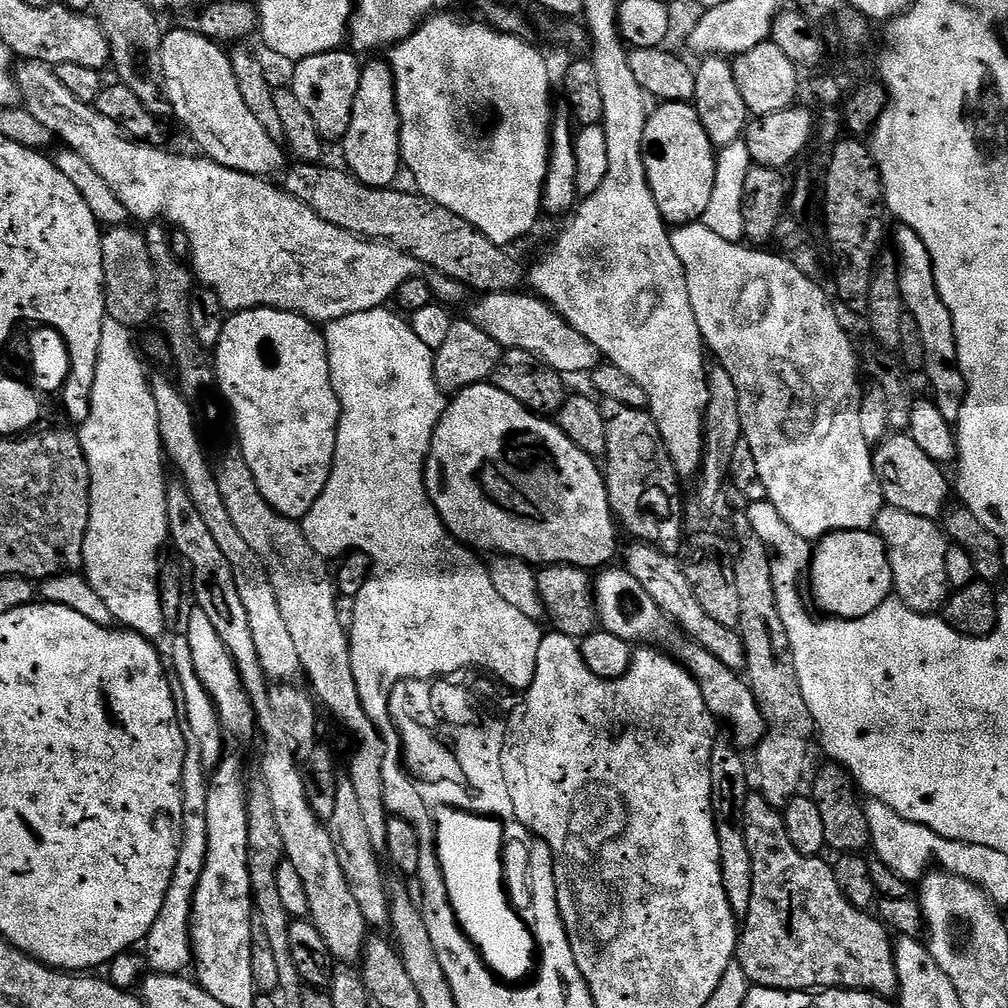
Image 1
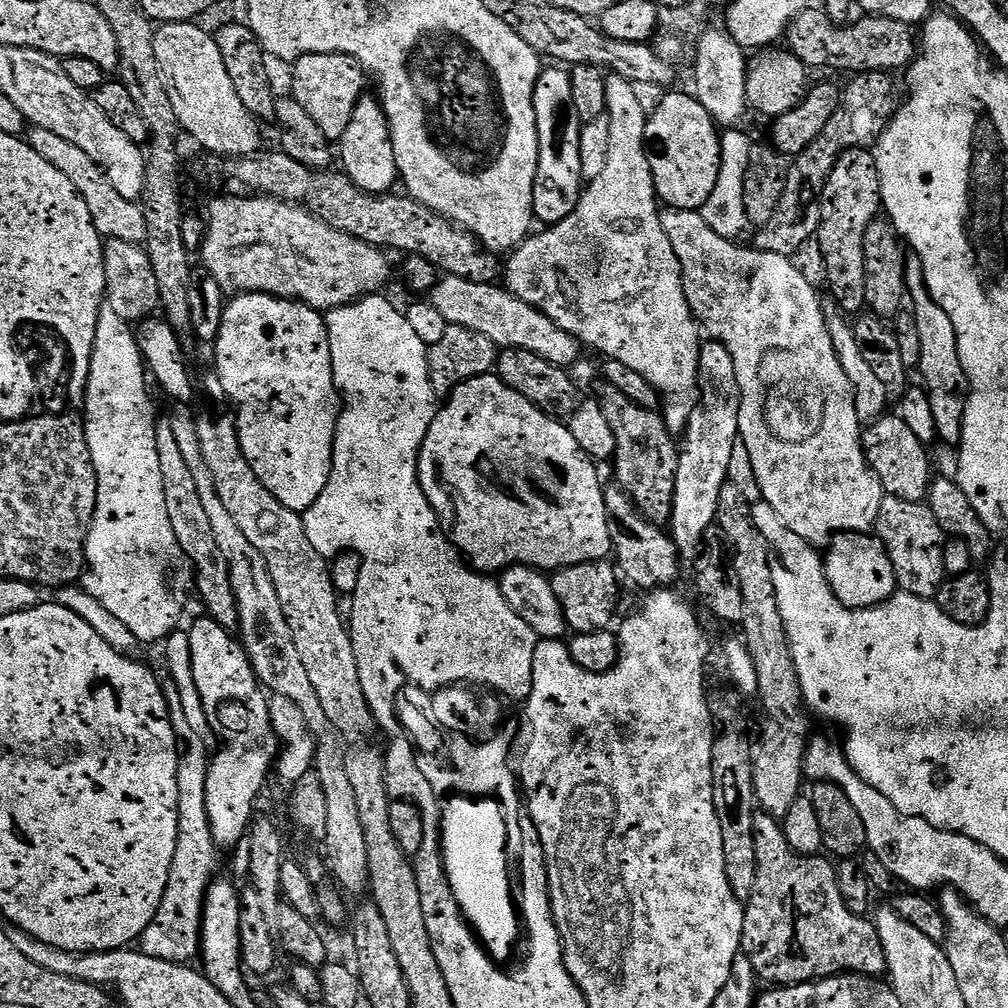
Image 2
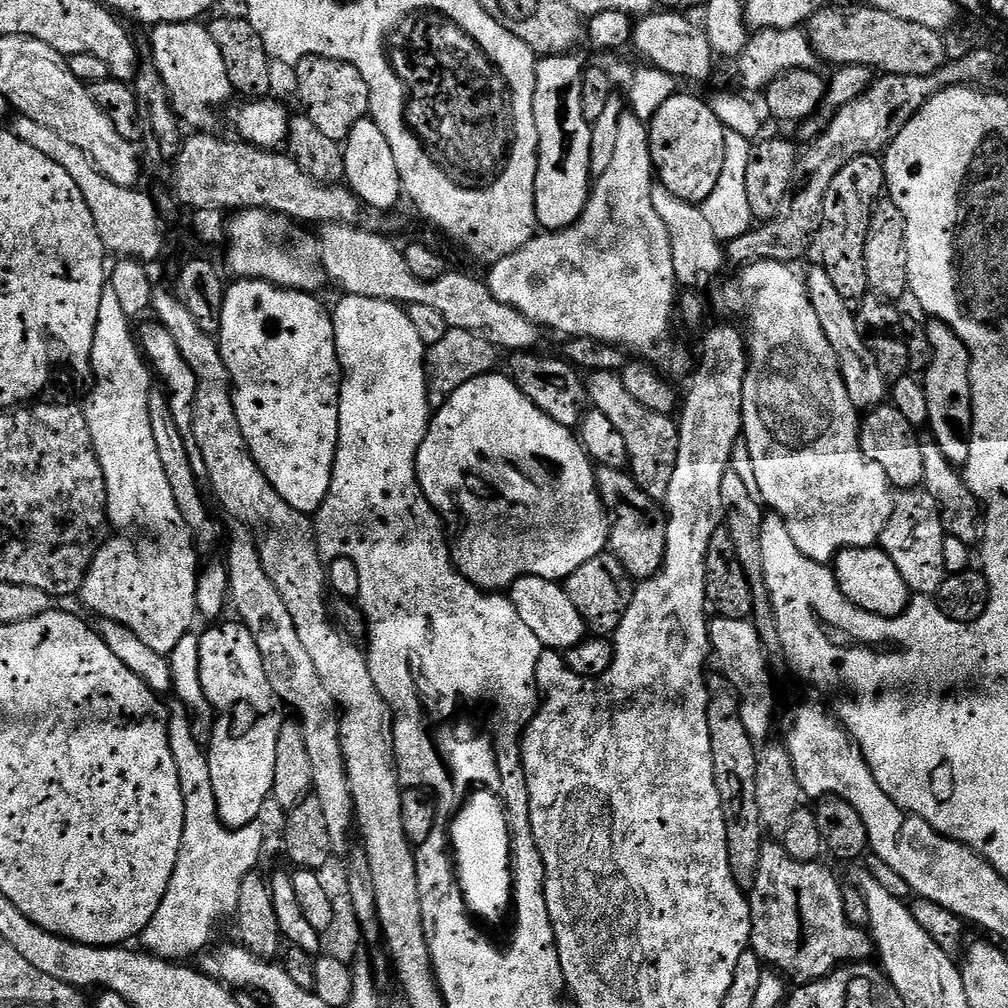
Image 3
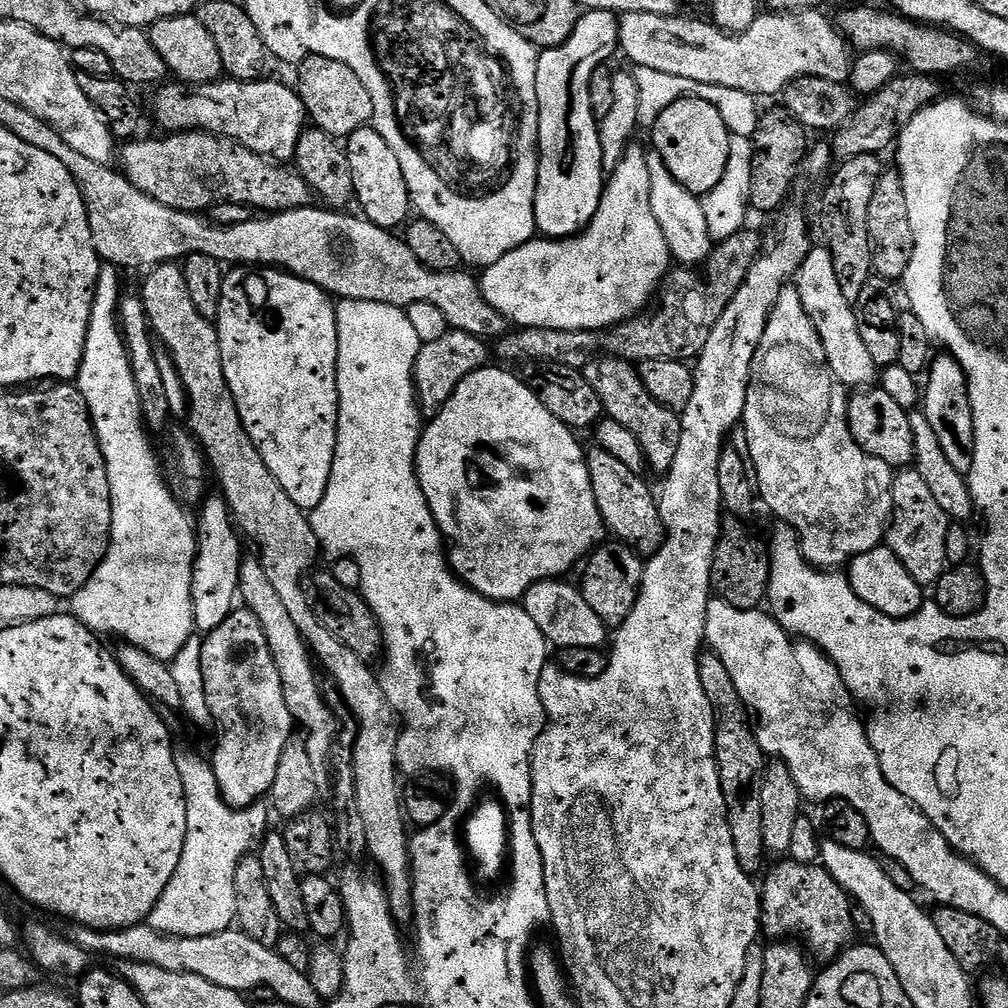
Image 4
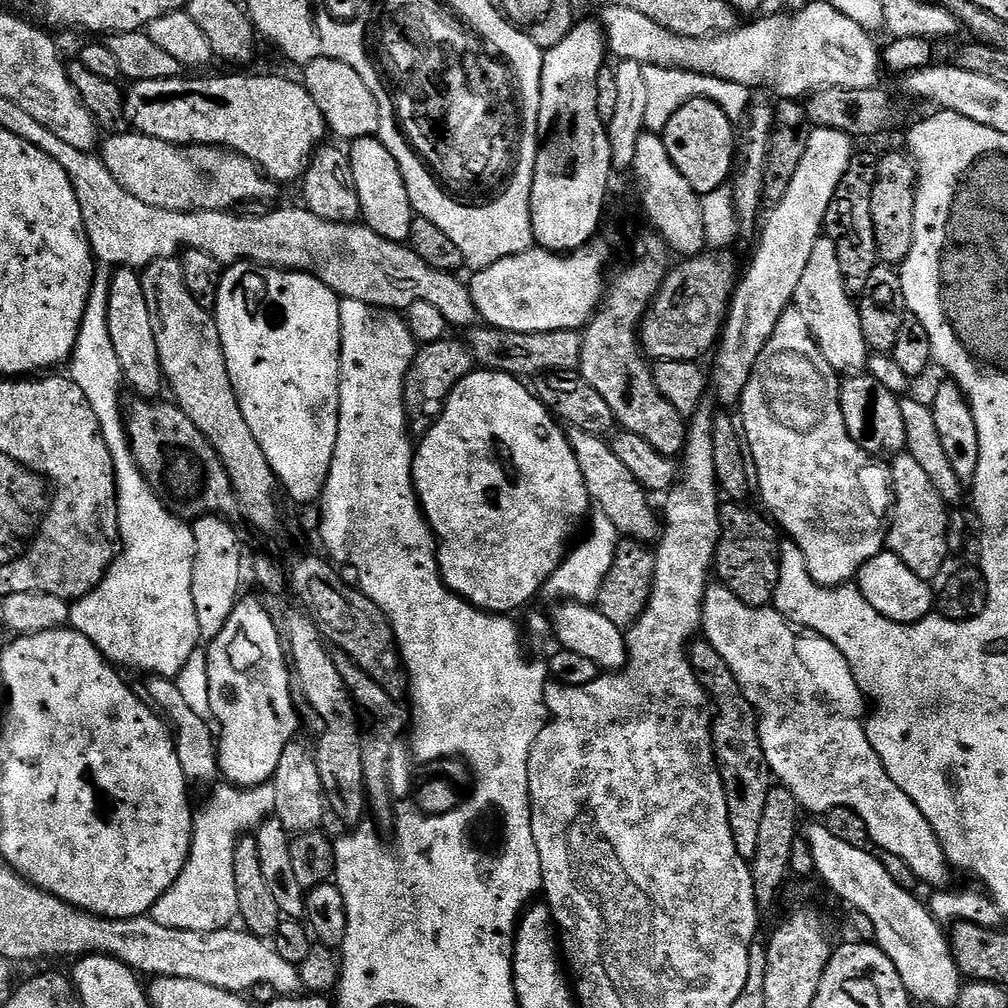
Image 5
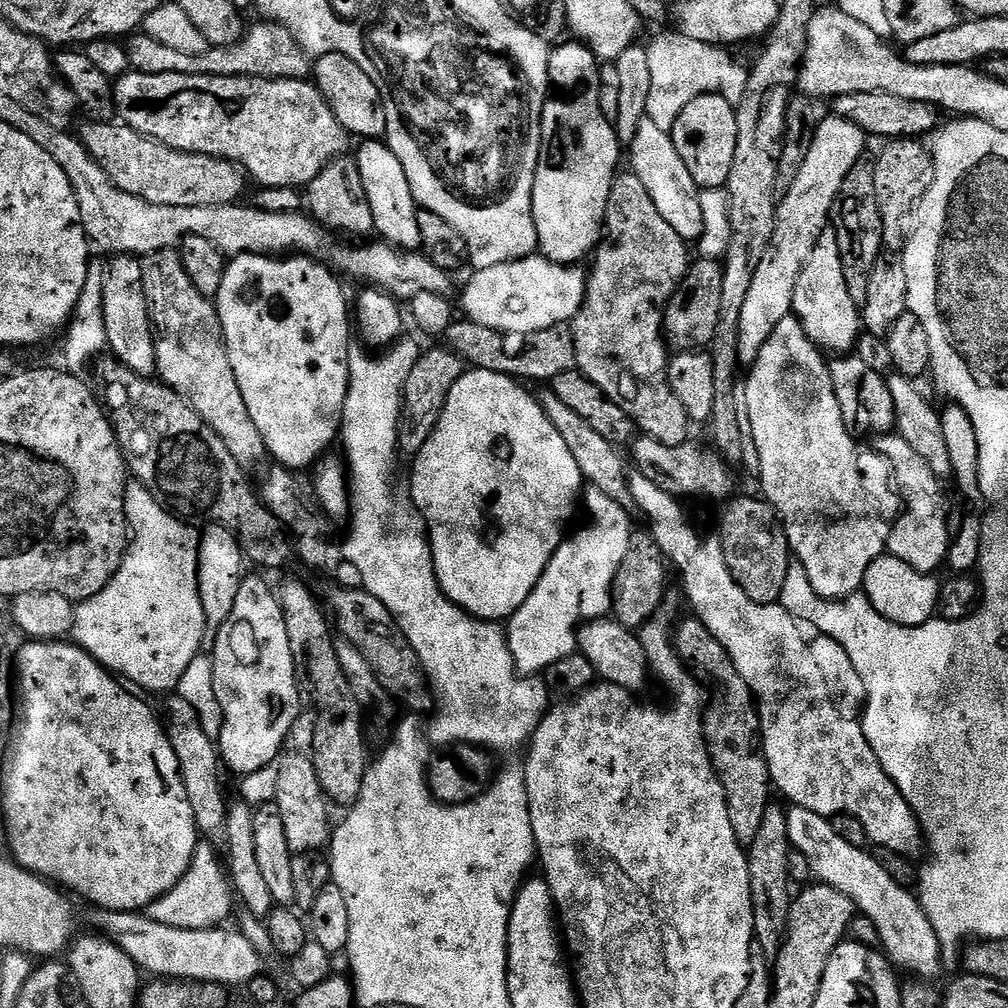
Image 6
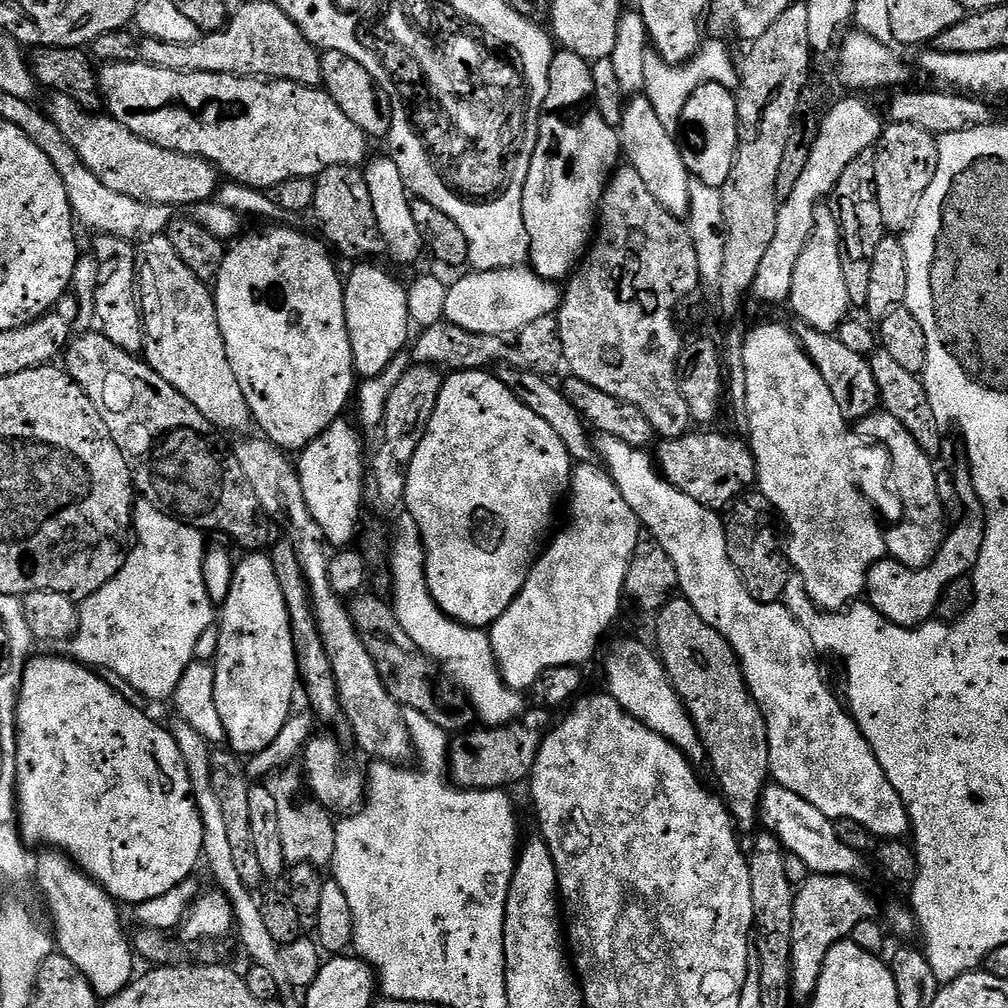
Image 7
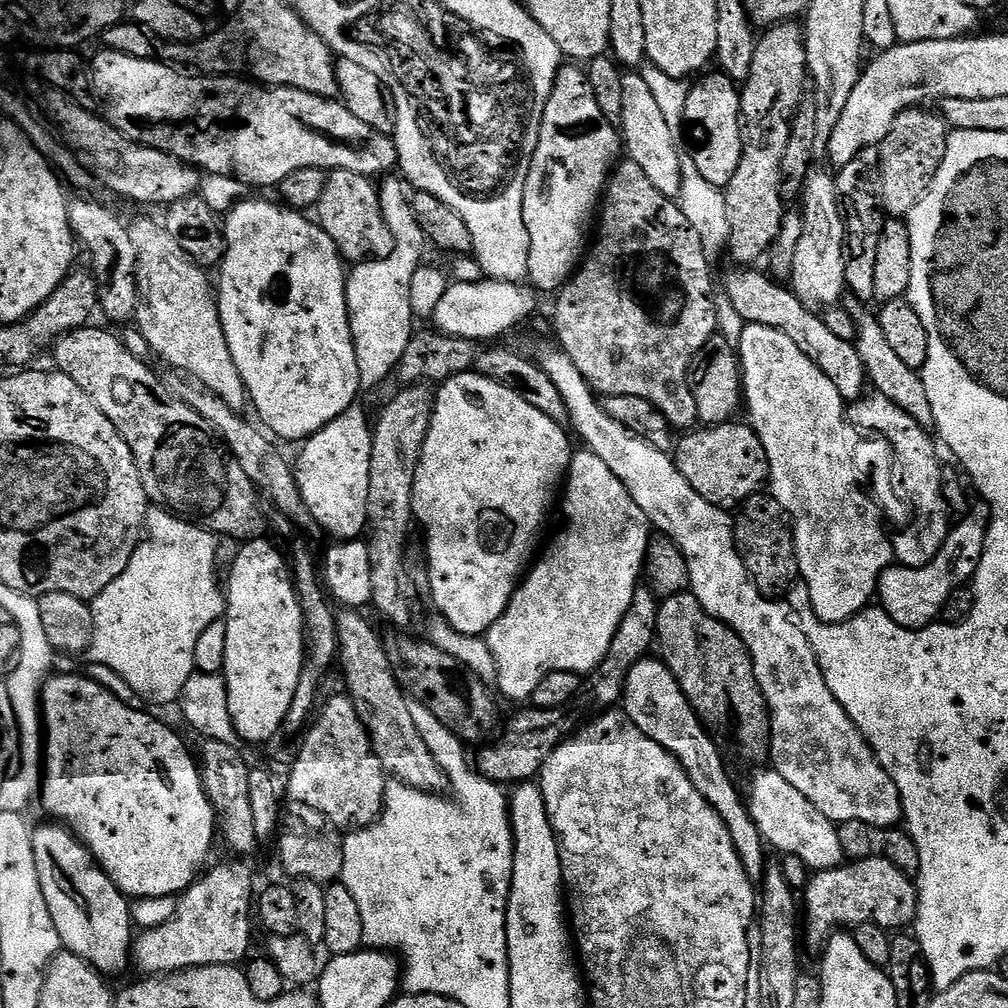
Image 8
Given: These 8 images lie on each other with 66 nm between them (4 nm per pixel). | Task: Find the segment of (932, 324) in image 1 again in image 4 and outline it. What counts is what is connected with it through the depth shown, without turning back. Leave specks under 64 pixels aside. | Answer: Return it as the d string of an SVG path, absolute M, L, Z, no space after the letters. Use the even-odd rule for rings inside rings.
M940 354L928 365L926 383L922 388L922 411L926 422L934 430L946 459L958 474L967 477L974 466L974 414L970 402L968 379L962 366L952 356Z

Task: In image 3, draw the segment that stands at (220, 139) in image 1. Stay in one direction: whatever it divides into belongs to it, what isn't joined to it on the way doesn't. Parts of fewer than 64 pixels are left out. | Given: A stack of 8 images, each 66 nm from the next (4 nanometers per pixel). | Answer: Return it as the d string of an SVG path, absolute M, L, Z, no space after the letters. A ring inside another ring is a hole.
M203 23L190 24L158 24L151 29L152 32L152 56L151 63L156 65L160 72L162 82L166 86L168 95L172 98L172 106L176 109L176 115L185 125L192 130L212 130L216 124L216 108L220 108L228 99L234 96L230 77L226 74L226 62L222 62L222 53L214 38L208 32Z

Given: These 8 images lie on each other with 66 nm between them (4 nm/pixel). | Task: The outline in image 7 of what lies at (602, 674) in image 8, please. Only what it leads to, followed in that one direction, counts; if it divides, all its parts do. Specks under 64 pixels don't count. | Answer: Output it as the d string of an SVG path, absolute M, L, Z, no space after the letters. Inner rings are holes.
M543 706L525 711L515 724L502 728L481 727L481 732L468 730L451 741L447 771L455 787L465 790L508 790L519 780L527 781L538 758L544 737L553 727L553 713Z

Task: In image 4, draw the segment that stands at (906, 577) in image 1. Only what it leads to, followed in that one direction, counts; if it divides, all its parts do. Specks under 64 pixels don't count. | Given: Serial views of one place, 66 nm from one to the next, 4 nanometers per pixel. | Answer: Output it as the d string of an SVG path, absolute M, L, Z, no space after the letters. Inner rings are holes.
M900 470L895 473L892 480L892 516L890 512L890 523L886 528L886 547L892 551L906 566L910 578L918 582L921 586L934 586L944 575L949 567L946 552L946 536L950 521L942 506L938 506L938 501L934 499L934 494L930 491L930 486L926 486L926 478L914 470Z

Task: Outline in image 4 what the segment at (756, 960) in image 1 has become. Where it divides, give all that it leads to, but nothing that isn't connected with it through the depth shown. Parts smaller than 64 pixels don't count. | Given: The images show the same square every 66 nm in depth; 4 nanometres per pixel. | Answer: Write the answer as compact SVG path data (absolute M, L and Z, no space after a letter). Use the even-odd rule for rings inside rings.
M791 858L781 860L784 861L765 878L764 884L762 880L760 926L763 935L772 936L768 938L776 942L795 938L813 957L816 955L823 962L835 960L858 936L851 921L853 901L824 867L799 864Z

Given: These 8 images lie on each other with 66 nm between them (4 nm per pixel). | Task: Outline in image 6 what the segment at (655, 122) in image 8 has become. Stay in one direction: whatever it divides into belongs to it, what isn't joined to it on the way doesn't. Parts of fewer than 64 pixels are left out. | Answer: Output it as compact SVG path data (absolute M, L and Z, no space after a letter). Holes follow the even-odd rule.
M645 118L638 126L630 145L632 151L631 171L646 186L646 194L658 208L658 214L666 218L683 240L696 242L702 232L702 208L700 206L701 189L696 187L694 178L690 178L690 170L686 170L686 162L674 150L669 129L654 126L654 122Z

